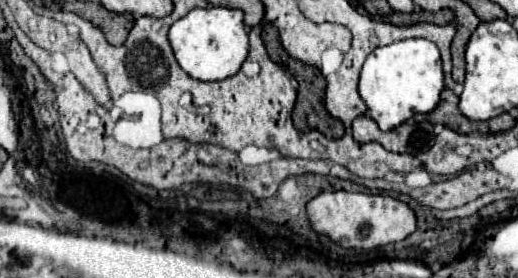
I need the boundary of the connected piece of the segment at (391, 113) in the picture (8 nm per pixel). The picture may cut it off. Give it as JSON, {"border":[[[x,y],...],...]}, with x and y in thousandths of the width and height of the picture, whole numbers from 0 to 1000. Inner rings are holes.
{"border":[[[786,137],[724,173],[708,201],[693,281],[693,338],[708,374],[708,410],[736,468],[766,460],[801,403],[832,403],[847,374],[855,317],[847,173],[824,137]]]}

